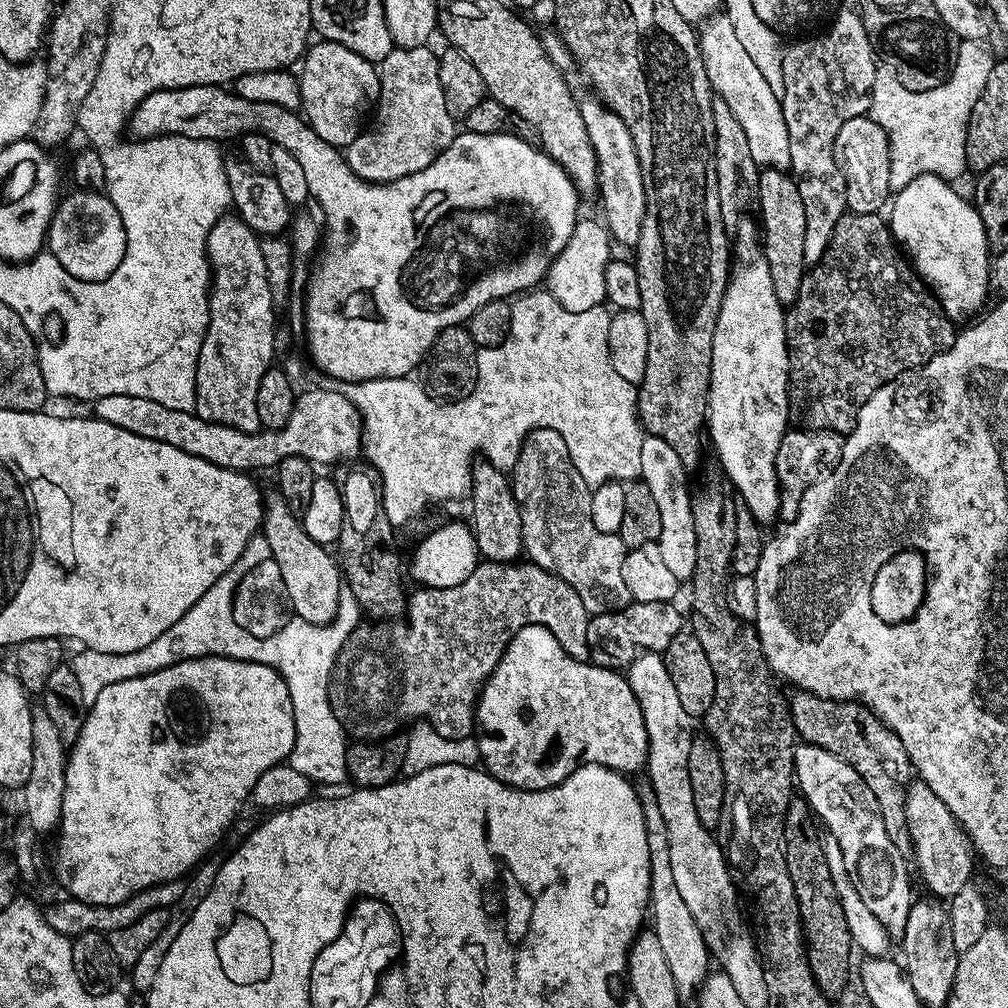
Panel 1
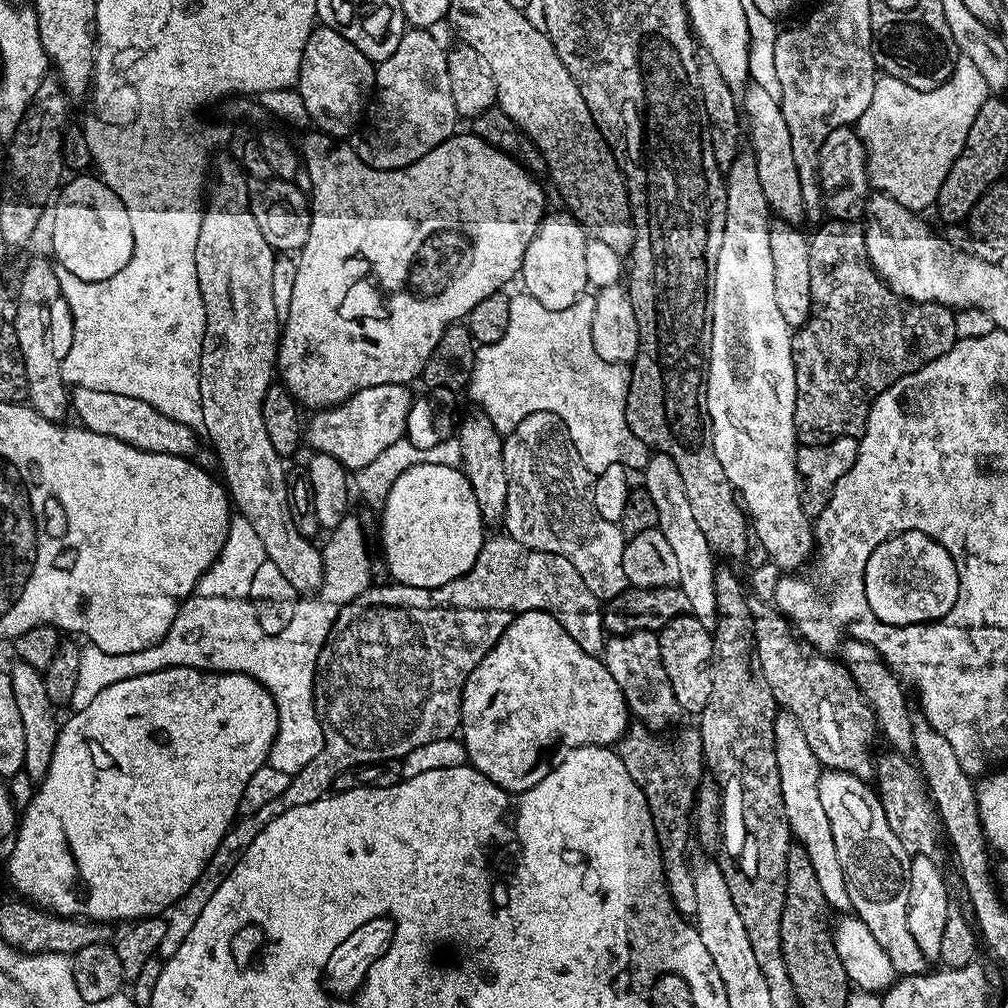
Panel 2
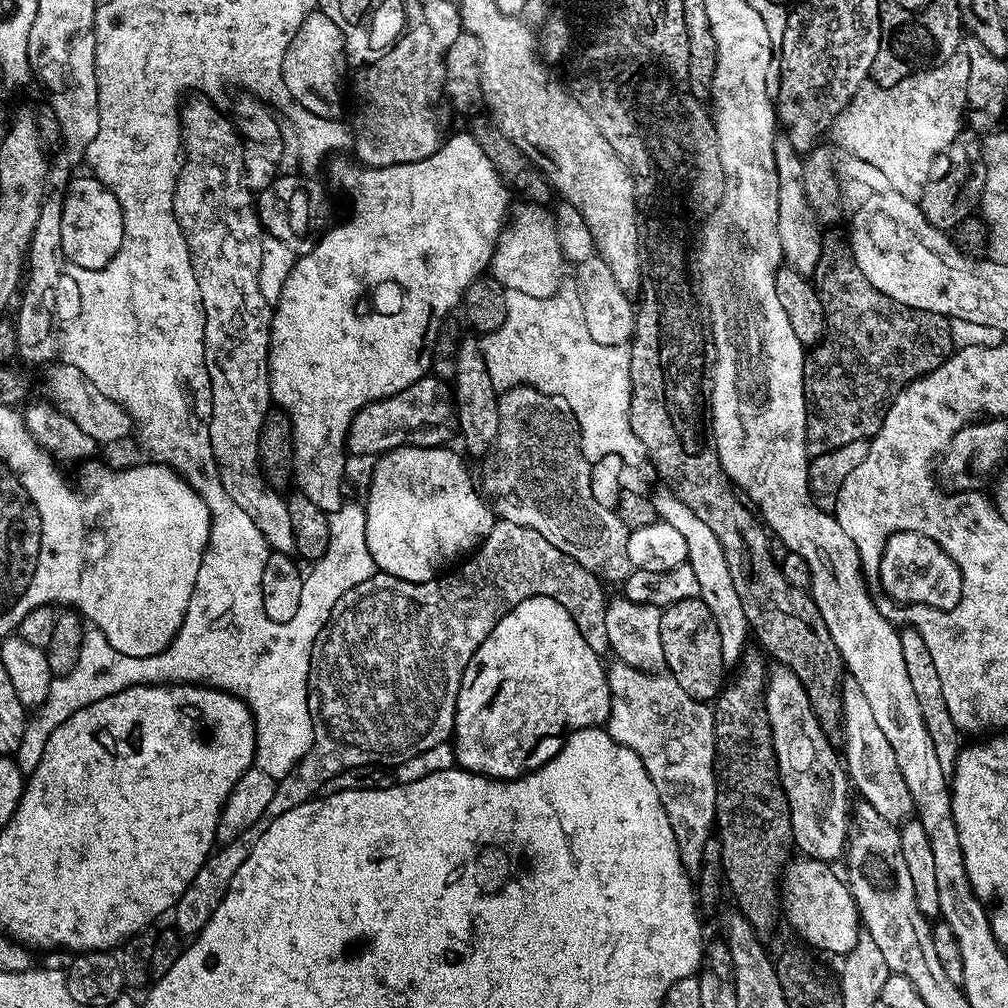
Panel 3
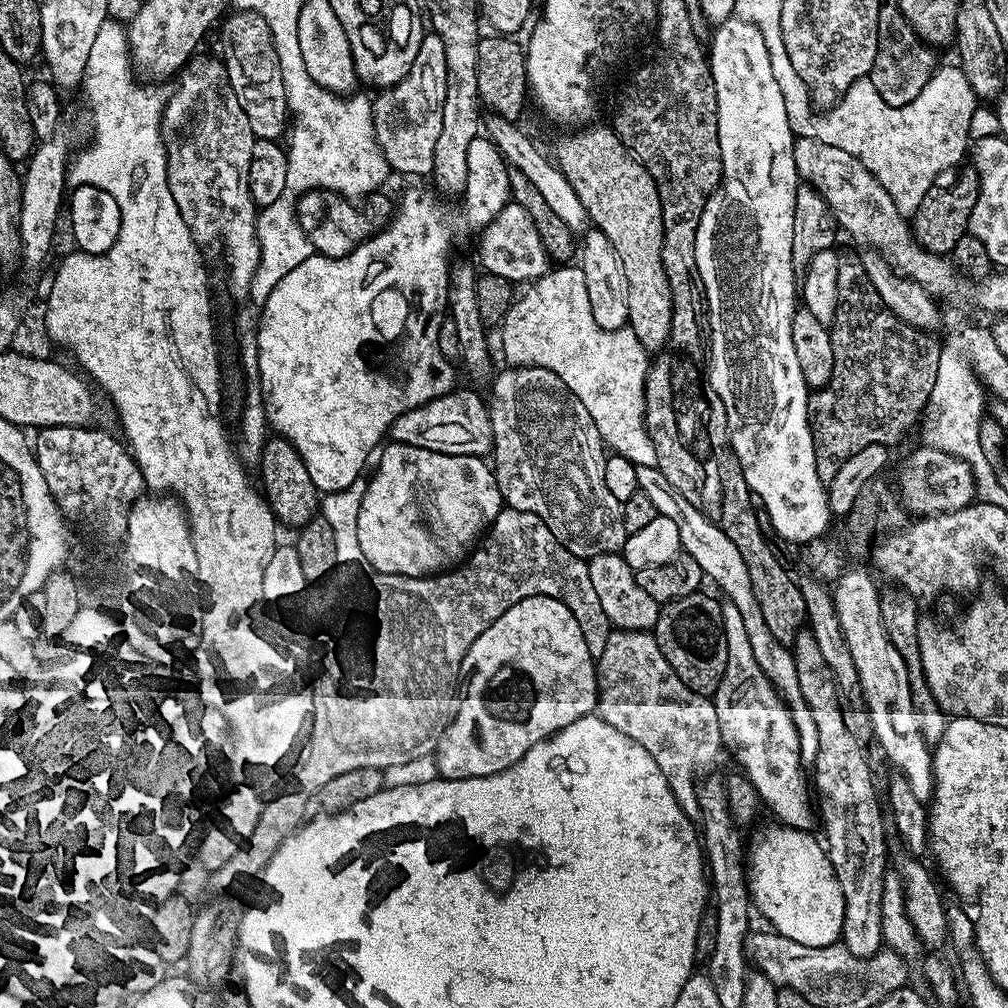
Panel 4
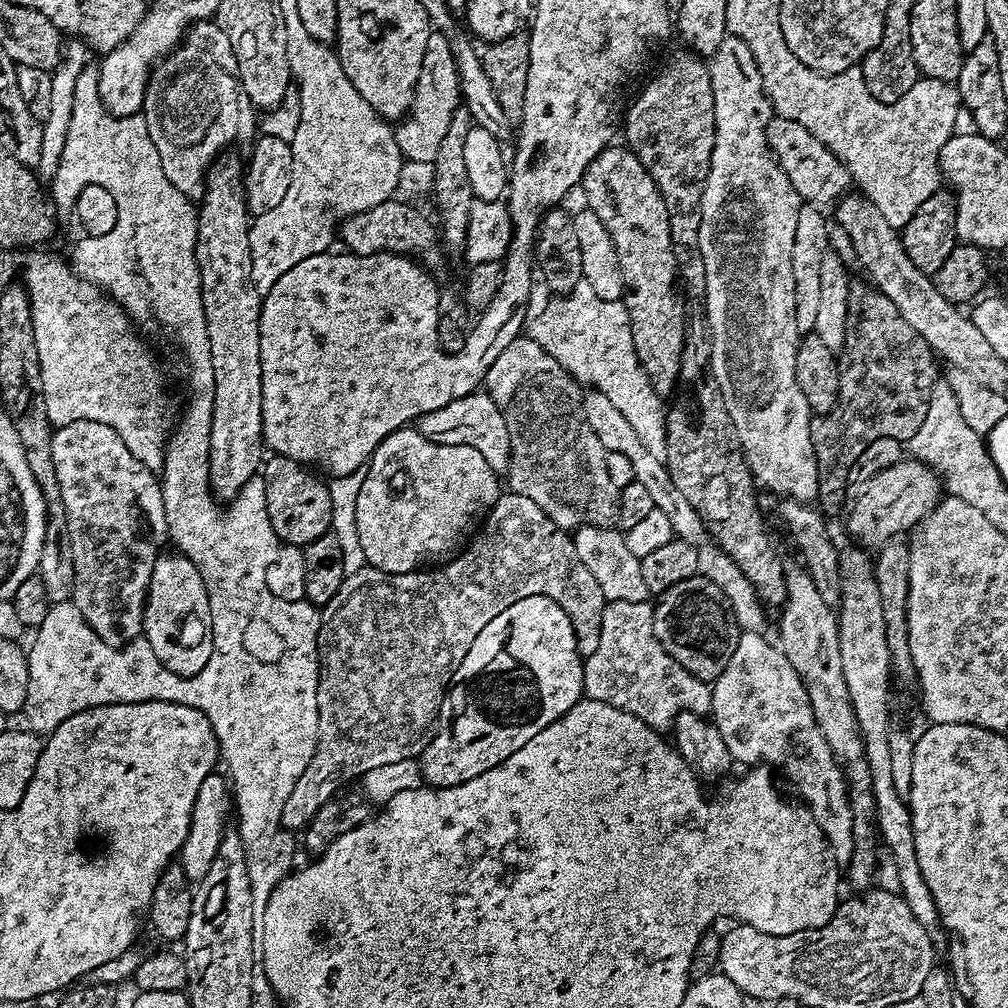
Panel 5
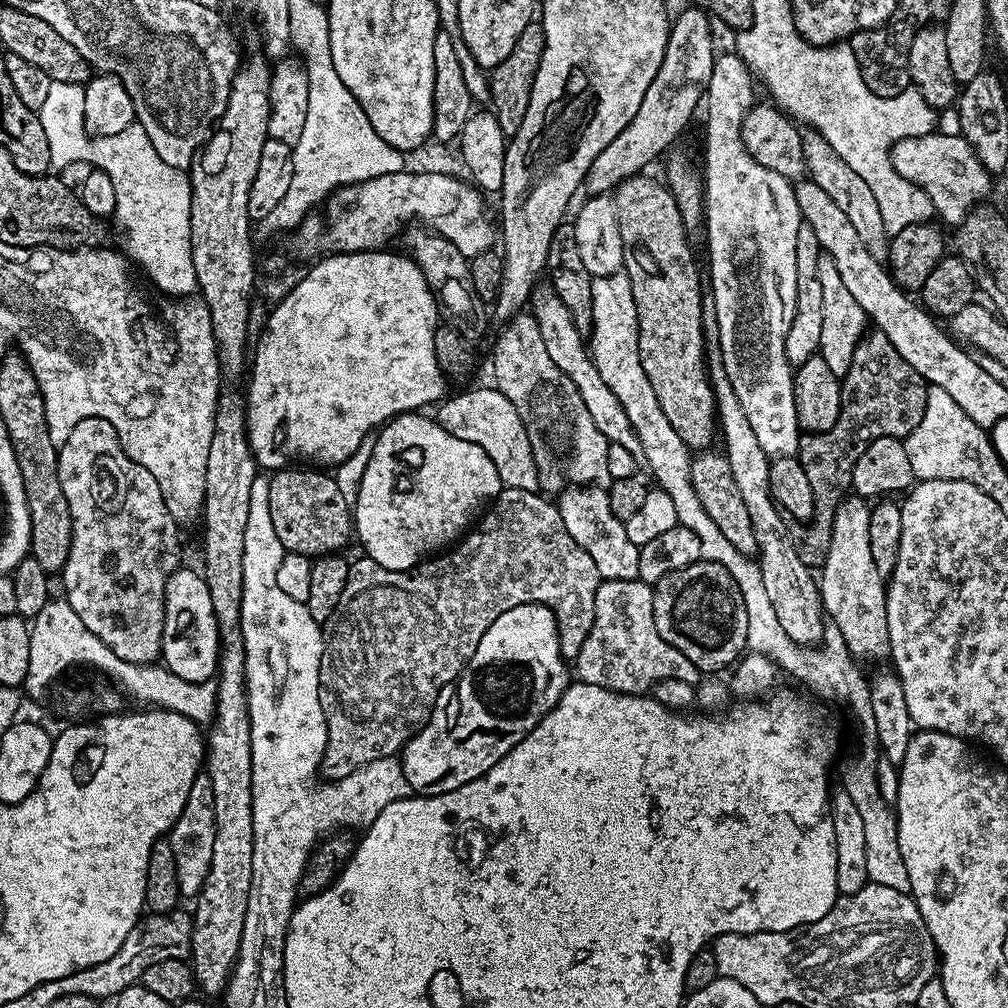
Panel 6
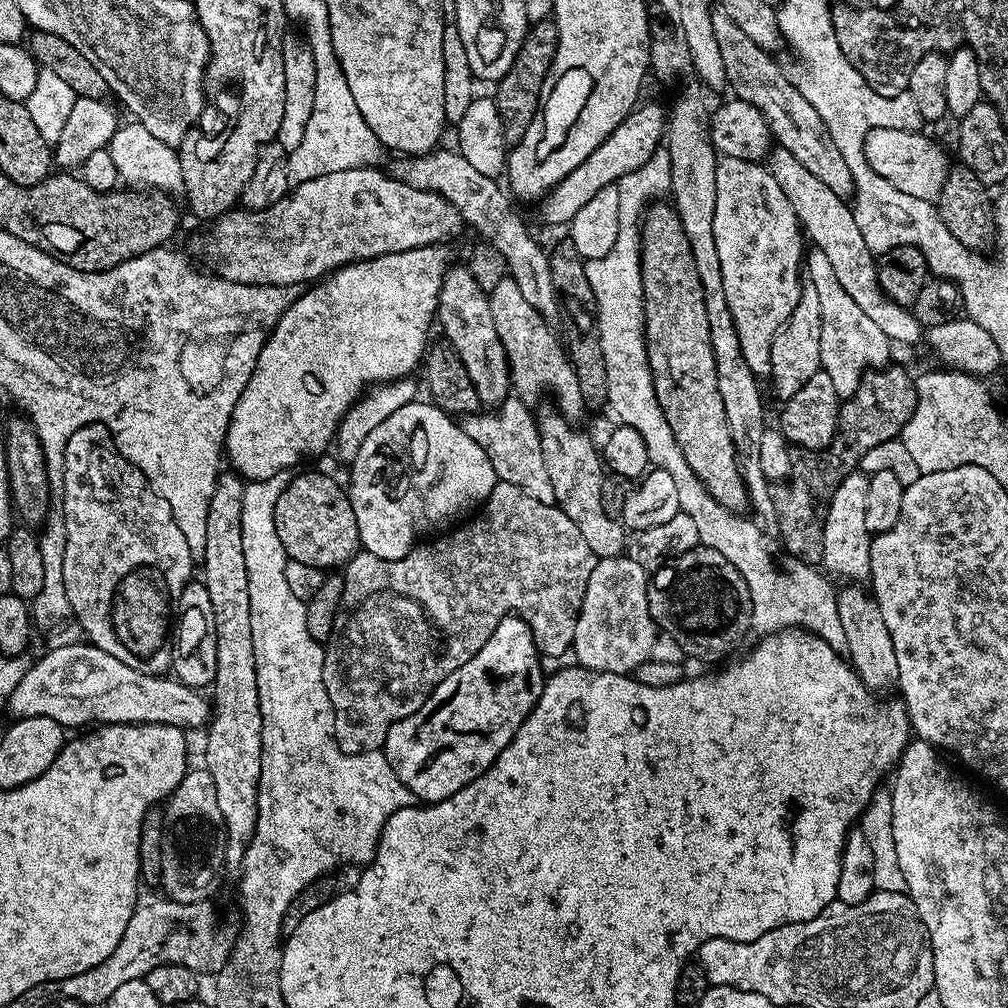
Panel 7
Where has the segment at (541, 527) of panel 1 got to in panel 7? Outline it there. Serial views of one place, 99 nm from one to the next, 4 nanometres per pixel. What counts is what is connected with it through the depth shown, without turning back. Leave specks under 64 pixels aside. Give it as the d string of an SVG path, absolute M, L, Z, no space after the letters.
M505 278L494 286L488 297L490 314L494 314L494 327L498 329L498 338L502 338L502 346L506 350L508 366L512 370L512 386L515 395L525 402L533 402L543 392L556 395L558 411L565 420L576 422L586 405L582 398L582 390L578 390L576 371L568 360L564 345L552 333L549 321L526 298L522 298L522 290L518 290L518 282Z

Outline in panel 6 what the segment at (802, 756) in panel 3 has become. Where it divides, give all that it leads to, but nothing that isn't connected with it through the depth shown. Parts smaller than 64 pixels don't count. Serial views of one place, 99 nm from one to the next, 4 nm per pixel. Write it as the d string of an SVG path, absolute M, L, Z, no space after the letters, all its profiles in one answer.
M537 283L535 292L532 293L530 301L530 315L538 322L538 330L542 330L542 343L546 345L546 351L550 354L554 366L574 382L578 394L582 394L582 402L586 402L586 410L590 410L590 418L594 418L594 426L602 430L602 434L607 438L609 444L626 446L630 454L634 454L637 464L643 463L645 450L638 440L638 434L632 428L630 418L626 418L626 410L622 402L606 386L606 378L596 368L596 363L592 360L592 354L585 337L578 330L578 326L572 320L572 315L567 306L562 302L562 298L556 296L551 283Z

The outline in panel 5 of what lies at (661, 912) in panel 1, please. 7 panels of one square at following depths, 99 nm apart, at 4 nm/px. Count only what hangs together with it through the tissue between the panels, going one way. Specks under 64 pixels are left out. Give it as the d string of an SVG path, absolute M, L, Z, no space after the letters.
M607 601L602 610L602 638L598 638L598 650L584 660L584 696L589 700L597 700L603 704L624 710L626 714L634 714L642 722L657 730L671 729L677 716L682 712L697 714L711 709L712 689L705 681L694 678L658 642L654 634L653 605L648 602Z

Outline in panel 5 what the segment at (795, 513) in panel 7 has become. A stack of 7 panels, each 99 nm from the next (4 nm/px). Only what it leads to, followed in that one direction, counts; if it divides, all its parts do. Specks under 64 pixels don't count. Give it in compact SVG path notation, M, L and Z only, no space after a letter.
M853 279L848 285L846 338L838 353L840 399L831 412L813 415L808 421L812 455L816 458L814 496L817 501L820 499L819 511L828 518L838 515L844 504L844 495L852 480L852 467L854 462L858 462L862 450L866 450L866 446L878 438L894 438L901 442L914 438L926 419L931 392L938 385L937 361L928 343L912 329L910 322L902 318L902 314L898 314L894 302L890 302L886 294L879 292L871 283L861 280Z

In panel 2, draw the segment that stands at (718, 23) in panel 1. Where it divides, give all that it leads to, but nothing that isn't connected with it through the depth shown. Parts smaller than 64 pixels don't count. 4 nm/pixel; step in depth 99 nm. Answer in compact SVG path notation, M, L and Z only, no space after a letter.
M752 84L749 89L749 92L742 96L742 112L747 119L748 116L752 119L756 169L768 199L768 207L779 219L799 225L805 219L802 182L798 180L798 166L794 166L794 150L790 146L790 130L786 130L786 118L777 97L766 94L766 90L762 90L762 86L757 84Z

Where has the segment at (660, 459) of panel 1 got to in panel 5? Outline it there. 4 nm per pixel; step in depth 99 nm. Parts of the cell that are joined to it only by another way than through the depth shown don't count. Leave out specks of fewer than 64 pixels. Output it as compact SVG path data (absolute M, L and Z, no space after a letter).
M756 630L741 631L726 670L711 685L710 719L737 765L764 765L784 771L801 796L797 797L824 831L831 859L847 866L854 854L854 818L842 766L814 718L802 678L779 647L760 634Z

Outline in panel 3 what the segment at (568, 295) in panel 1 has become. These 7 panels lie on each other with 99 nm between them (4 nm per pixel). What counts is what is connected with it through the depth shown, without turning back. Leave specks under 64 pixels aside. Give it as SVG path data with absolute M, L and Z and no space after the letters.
M528 202L520 213L511 217L505 227L496 253L492 256L491 275L507 290L518 290L534 298L550 298L562 287L566 257L560 245L558 221L551 211L543 208L543 203Z

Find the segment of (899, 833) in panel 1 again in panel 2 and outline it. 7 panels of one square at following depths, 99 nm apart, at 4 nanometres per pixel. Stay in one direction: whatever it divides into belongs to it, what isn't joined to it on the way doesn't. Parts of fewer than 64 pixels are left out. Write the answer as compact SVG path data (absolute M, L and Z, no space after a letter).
M756 602L751 609L758 662L762 662L762 674L766 674L777 705L798 718L810 750L814 750L825 769L849 772L859 780L871 781L874 776L872 739L878 736L876 716L852 673L843 663L835 664L825 653L805 644L788 617L776 611L771 603Z

